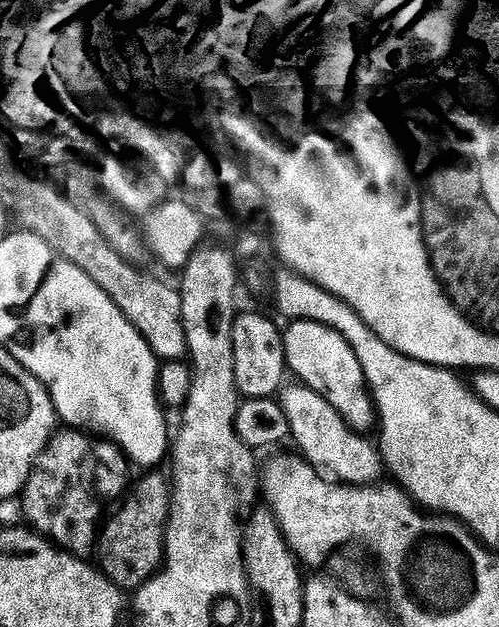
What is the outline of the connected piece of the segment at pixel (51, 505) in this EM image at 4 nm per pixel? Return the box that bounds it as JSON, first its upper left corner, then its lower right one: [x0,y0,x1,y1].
[21,428,133,546]

